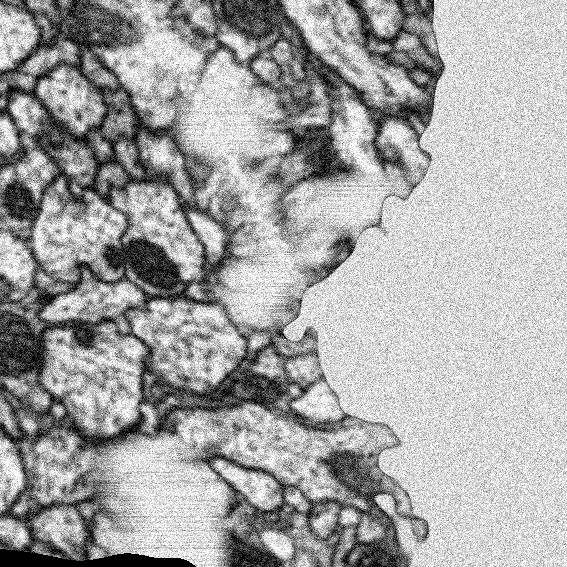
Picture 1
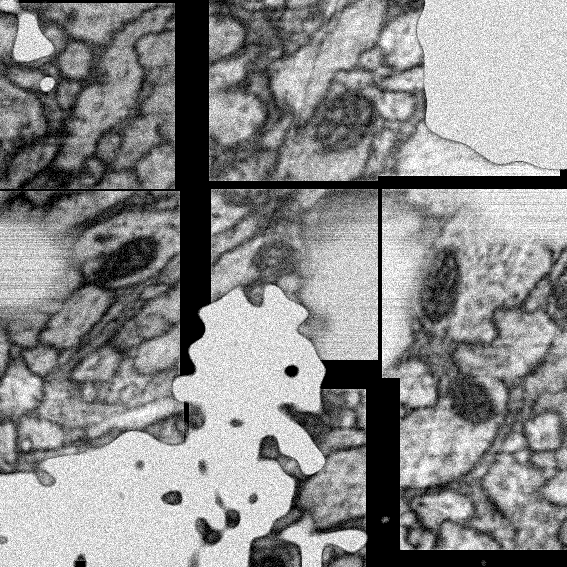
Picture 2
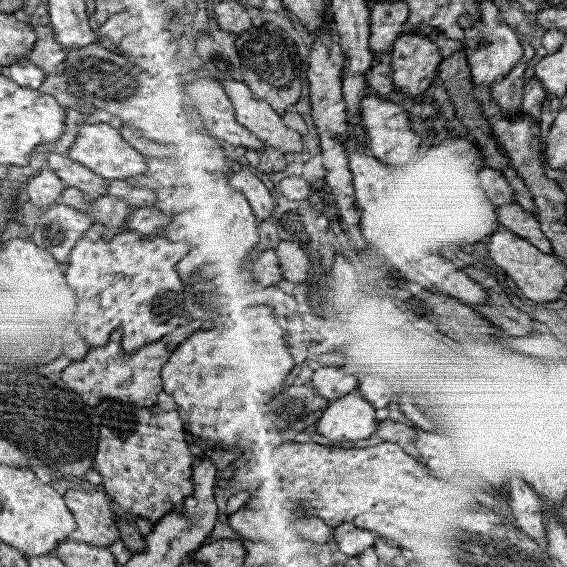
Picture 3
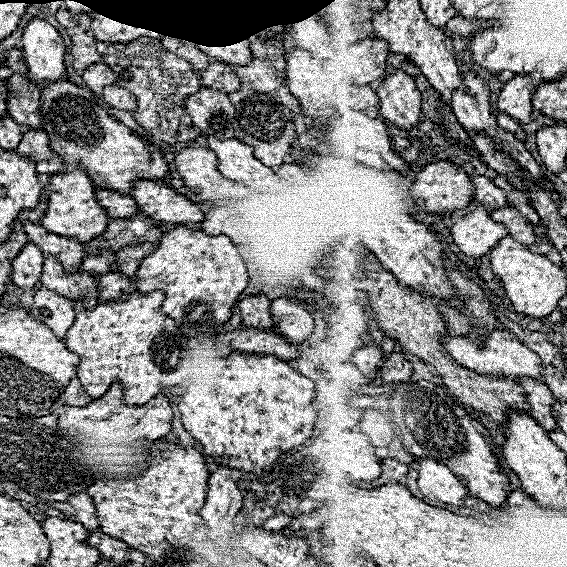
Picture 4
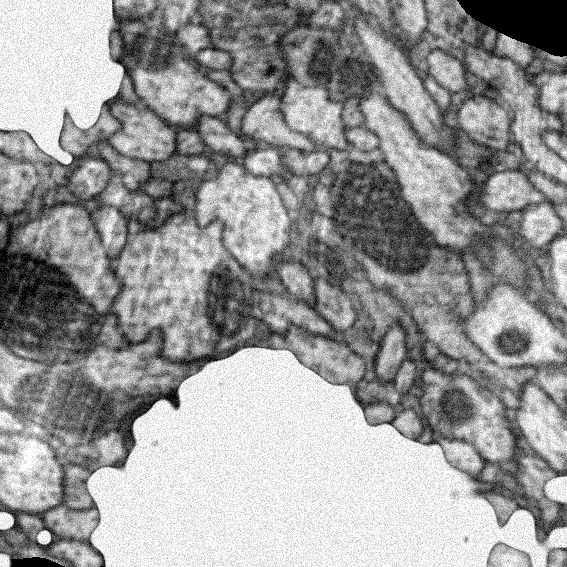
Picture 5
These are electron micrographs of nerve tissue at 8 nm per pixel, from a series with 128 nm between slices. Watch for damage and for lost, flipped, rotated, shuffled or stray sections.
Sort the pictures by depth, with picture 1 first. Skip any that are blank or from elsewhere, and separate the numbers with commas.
1, 3, 4, 5, 2

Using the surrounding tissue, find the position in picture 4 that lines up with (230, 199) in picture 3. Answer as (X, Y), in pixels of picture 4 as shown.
(218, 253)

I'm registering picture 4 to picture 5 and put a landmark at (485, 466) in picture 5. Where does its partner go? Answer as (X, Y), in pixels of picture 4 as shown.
(460, 483)

